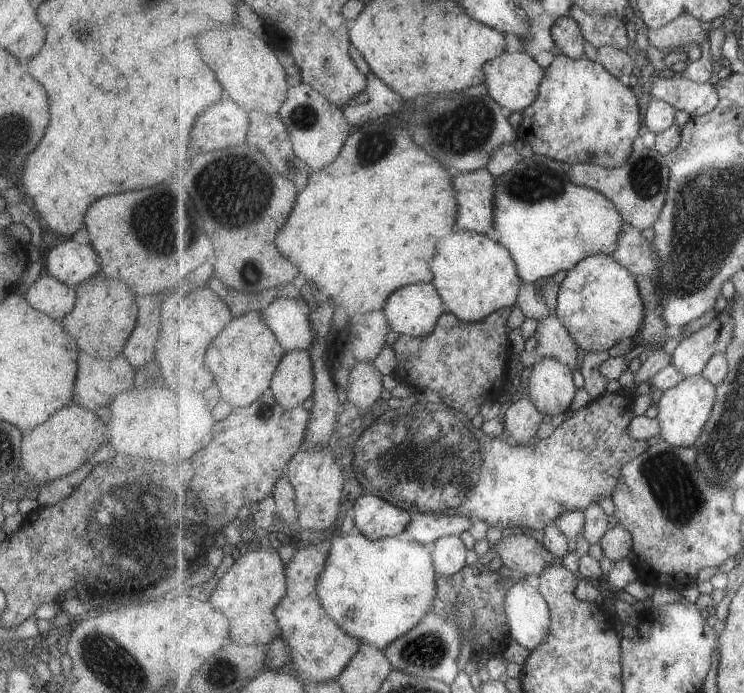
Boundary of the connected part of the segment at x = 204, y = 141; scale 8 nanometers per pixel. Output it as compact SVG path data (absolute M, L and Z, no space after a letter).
M223 100L199 116L193 128L193 144L203 150L221 150L246 142L250 113L234 100Z

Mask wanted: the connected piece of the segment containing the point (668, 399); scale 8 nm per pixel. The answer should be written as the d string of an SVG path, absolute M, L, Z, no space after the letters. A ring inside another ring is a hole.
M702 373L685 377L679 384L664 391L657 406L657 418L662 424L663 440L678 447L695 445L710 419L717 396L718 387L707 380Z

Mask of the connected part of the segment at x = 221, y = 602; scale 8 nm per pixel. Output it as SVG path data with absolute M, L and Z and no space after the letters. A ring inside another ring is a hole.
M265 543L260 549L245 553L239 558L229 569L229 572L221 578L219 586L213 588L215 592L211 590L211 592L207 592L207 594L213 594L213 596L211 596L211 604L213 604L216 609L222 610L223 614L226 614L227 618L231 621L230 635L233 642L242 645L266 645L269 644L269 642L273 642L275 638L282 636L282 628L277 622L278 618L275 614L275 609L278 607L279 602L285 598L287 589L286 564L281 560L277 549Z

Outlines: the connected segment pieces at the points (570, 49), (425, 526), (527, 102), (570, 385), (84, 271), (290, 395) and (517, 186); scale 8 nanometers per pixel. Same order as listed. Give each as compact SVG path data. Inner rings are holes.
M561 17L551 27L556 46L563 54L574 59L582 59L585 56L586 38L580 25L573 17Z
M413 513L413 519L404 534L411 541L432 546L436 540L449 535L460 535L469 531L475 520L466 516L447 516L435 513Z
M505 51L501 56L490 60L484 67L486 85L490 95L506 110L507 113L522 112L539 98L546 69L541 68L535 58L527 51Z
M555 357L541 358L531 368L529 378L525 382L529 388L528 396L546 418L555 414L565 414L569 410L578 388L573 382L573 371L570 366Z
M66 239L62 243L57 243L56 246L51 248L47 254L45 265L47 274L60 280L63 284L74 288L82 280L93 277L100 272L98 254L94 251L90 243L81 244L72 239Z
M309 350L286 351L272 379L274 397L286 409L303 404L315 392L314 364Z
M533 154L521 159L510 172L496 178L494 230L500 236L499 242L513 253L520 277L529 284L552 277L559 270L569 272L587 257L598 254L612 255L618 249L625 224L622 213L607 195L586 186L576 185L570 179L571 167L569 163Z

